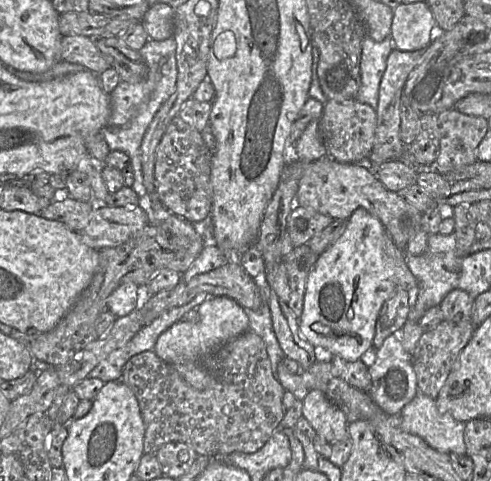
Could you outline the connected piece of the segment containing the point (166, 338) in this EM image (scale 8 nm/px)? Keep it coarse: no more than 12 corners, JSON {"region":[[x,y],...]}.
{"region":[[210,295],[175,322],[153,351],[190,386],[214,379],[200,360],[246,332],[232,298]]}

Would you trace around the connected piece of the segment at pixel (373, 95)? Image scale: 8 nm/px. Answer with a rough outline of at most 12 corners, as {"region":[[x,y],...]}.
{"region":[[391,36],[361,43],[360,86],[354,99],[378,107]]}

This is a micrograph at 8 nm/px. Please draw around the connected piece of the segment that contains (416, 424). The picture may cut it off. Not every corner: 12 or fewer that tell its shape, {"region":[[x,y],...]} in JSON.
{"region":[[417,392],[403,430],[447,454],[466,454],[465,423]]}

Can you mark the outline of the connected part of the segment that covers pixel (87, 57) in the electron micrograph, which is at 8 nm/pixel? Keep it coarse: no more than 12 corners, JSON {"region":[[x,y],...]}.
{"region":[[63,36],[61,61],[96,75],[112,67],[95,41]]}

